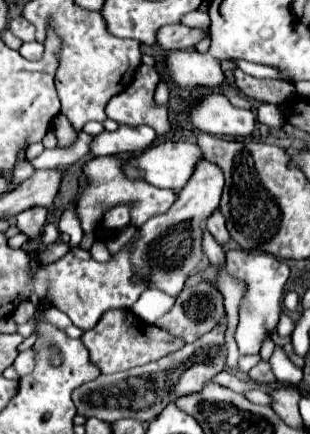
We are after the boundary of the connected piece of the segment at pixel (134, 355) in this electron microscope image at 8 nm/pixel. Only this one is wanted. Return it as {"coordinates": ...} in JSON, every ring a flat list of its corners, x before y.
{"coordinates":[[113,309,113,313,105,313,105,317,101,317,101,321,93,329,81,335,81,341,87,347,91,361,101,369,101,373,115,373,137,365,145,365,149,361,155,361,157,357,173,353,173,343,179,343,177,337,163,329,143,323,129,309]]}

